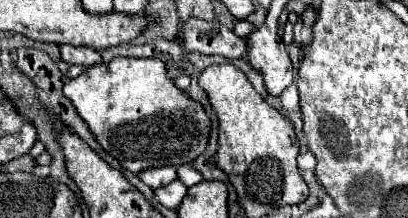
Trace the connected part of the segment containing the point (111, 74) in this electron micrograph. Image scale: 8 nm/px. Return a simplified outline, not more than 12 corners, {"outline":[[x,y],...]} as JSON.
{"outline":[[156,59],[64,85],[130,173],[206,153],[210,117]]}

